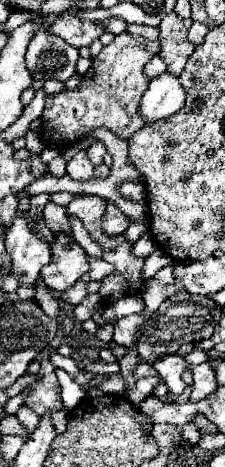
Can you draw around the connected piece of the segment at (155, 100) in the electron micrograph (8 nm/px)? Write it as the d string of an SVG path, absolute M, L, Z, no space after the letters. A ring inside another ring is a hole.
M163 73L155 77L141 97L139 115L145 125L175 115L185 105L185 91L177 77Z

